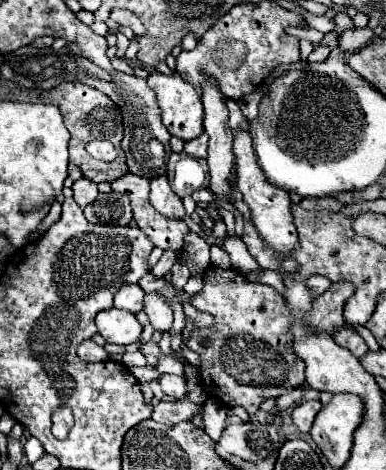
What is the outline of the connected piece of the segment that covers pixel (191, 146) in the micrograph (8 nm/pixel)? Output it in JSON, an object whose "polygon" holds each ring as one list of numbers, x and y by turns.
{"polygon":[[205,133,197,139,191,139,185,143,185,153,195,157,195,159,205,159,205,153,207,153,207,137]]}

